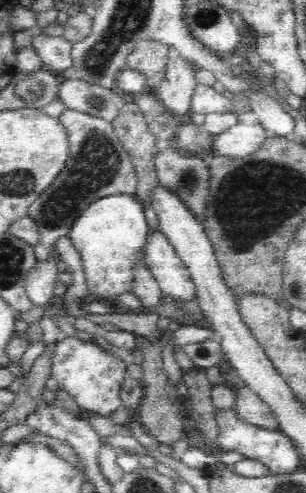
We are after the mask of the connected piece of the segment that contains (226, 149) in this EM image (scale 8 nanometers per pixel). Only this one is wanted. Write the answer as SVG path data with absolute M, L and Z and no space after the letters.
M237 122L227 132L222 132L213 138L211 154L230 159L241 159L254 154L266 138L264 128L260 123L245 125Z

